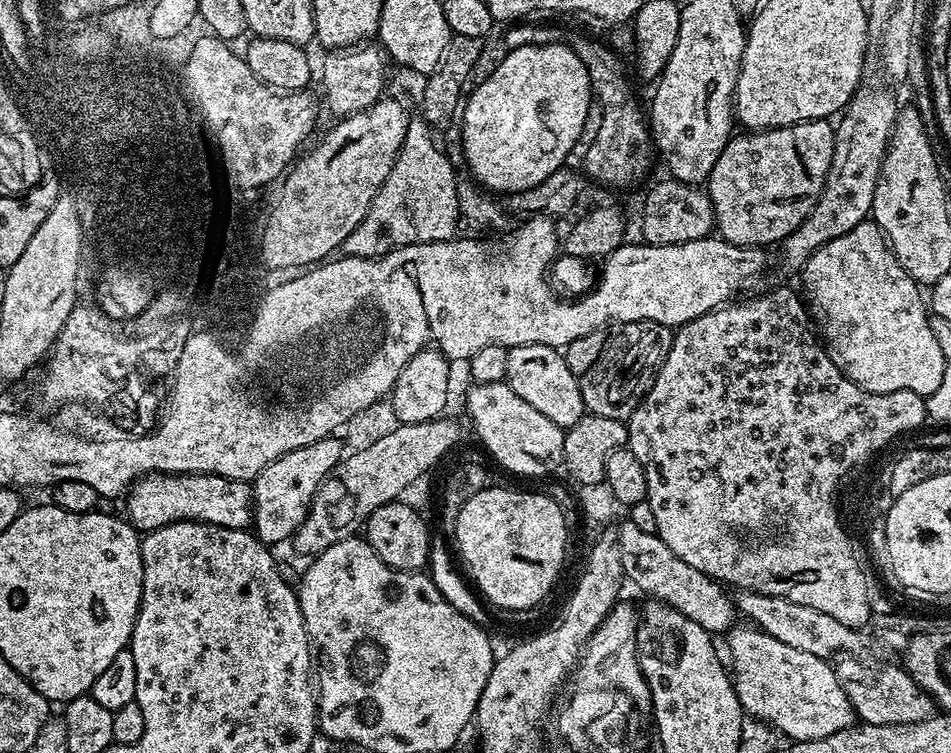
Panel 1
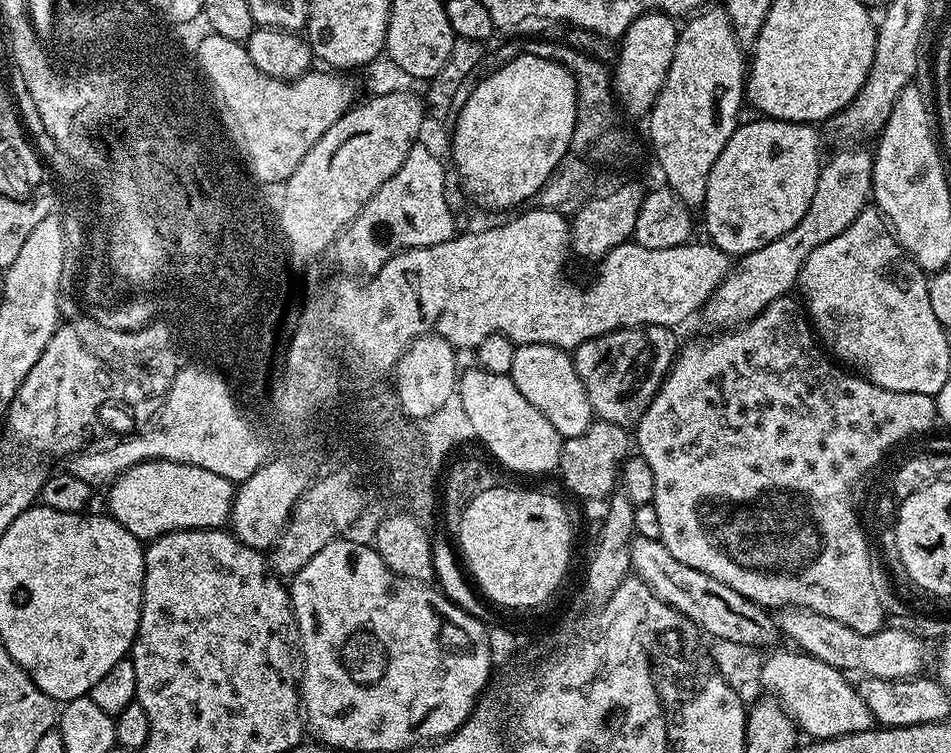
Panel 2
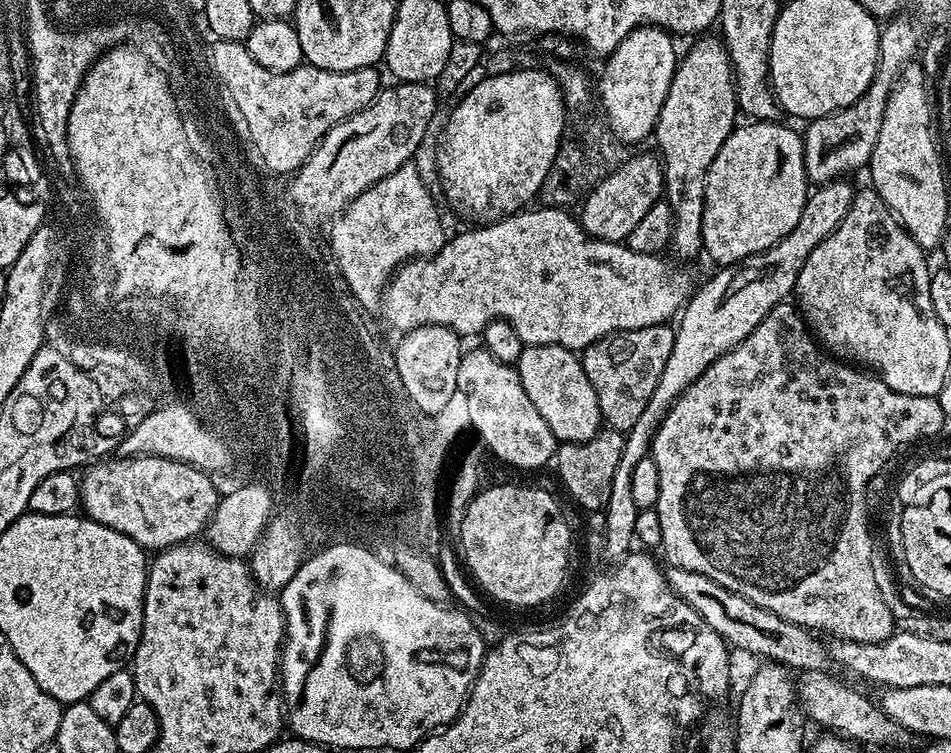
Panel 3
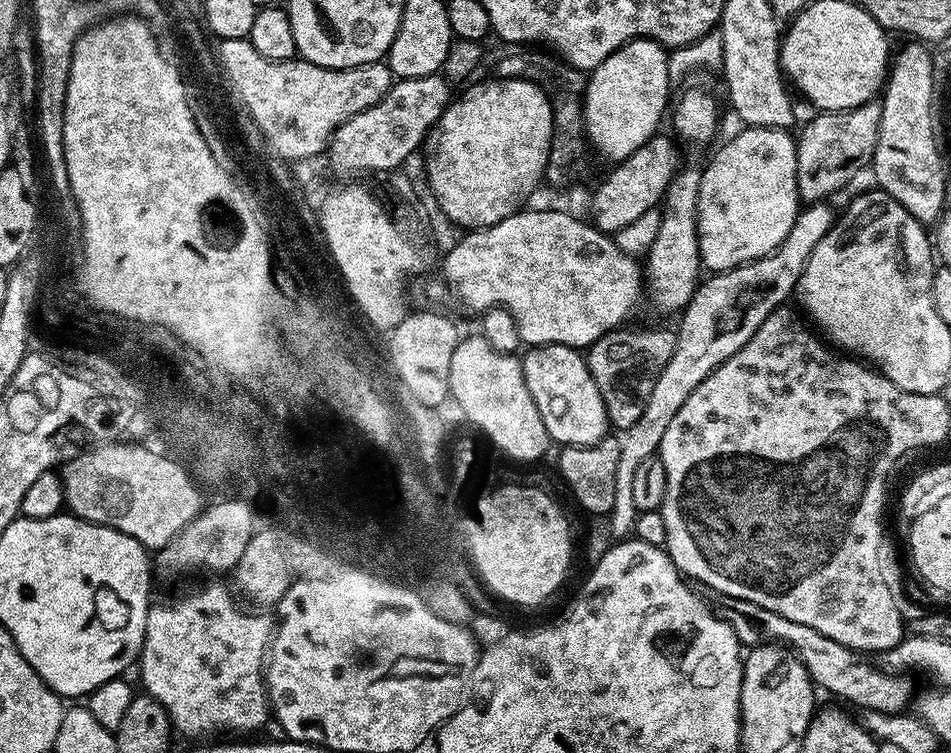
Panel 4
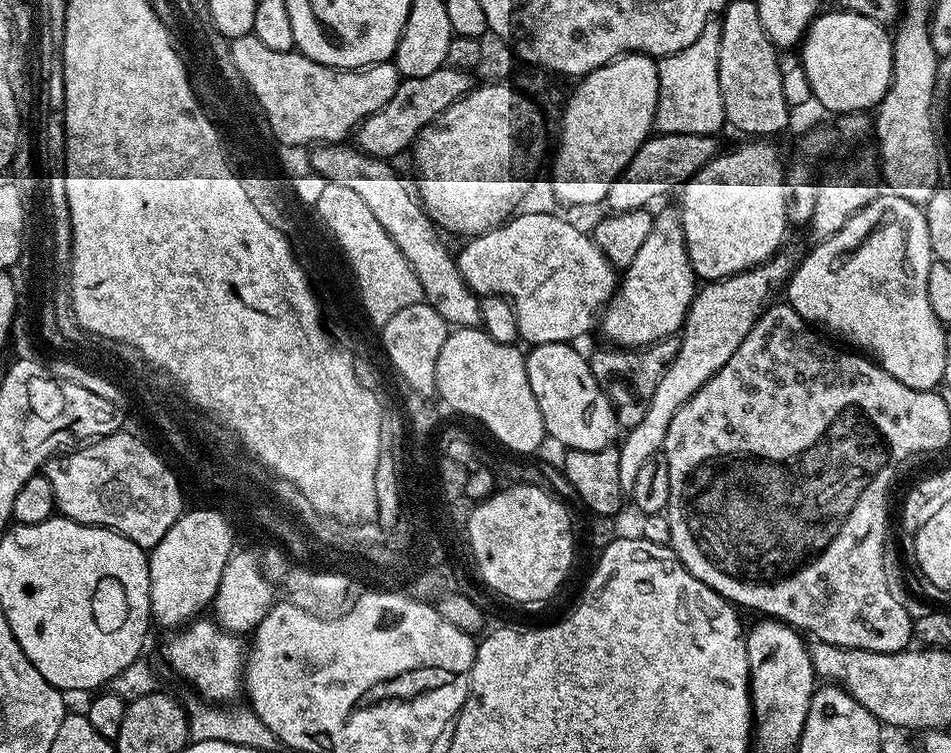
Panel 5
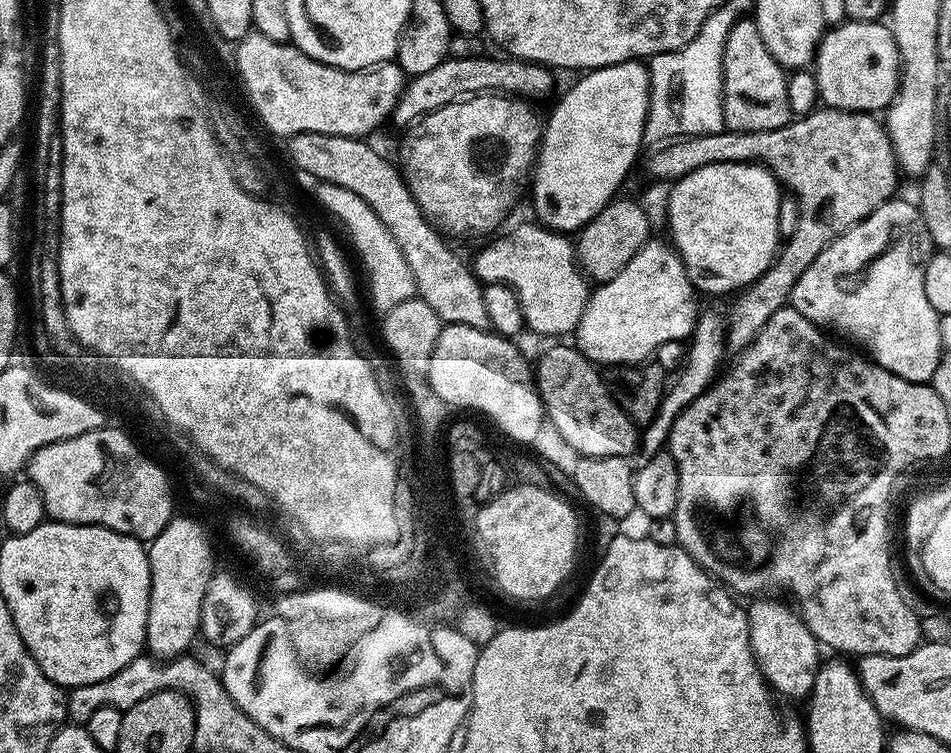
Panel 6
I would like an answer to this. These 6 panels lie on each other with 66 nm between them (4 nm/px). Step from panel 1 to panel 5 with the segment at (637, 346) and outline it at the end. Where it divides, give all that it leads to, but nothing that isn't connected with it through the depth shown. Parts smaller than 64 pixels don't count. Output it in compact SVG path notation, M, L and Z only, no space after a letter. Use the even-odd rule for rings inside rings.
M669 338L647 348L633 350L619 346L604 346L601 352L591 353L592 373L602 386L606 398L612 403L612 408L616 411L616 423L621 429L627 430L642 422L646 409L650 407L650 398L654 398L654 390L658 390L658 382L665 368L679 348L679 339Z

